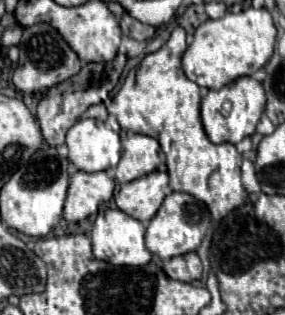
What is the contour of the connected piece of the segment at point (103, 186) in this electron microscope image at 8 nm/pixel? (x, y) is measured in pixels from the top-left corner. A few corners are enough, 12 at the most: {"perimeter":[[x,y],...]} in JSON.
{"perimeter":[[106,171],[70,177],[64,219],[84,221],[108,203],[114,179]]}

